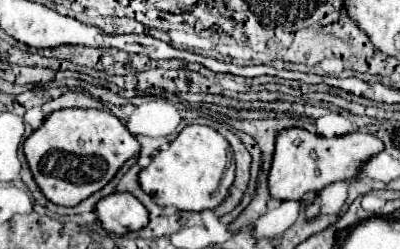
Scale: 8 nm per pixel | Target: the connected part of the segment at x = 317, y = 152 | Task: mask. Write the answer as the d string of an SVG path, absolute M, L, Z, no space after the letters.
M285 129L277 135L273 165L269 171L269 193L275 199L301 201L309 191L321 191L335 181L349 181L359 175L359 169L373 155L383 151L383 141L373 135L349 133L333 139L313 135L305 129Z

